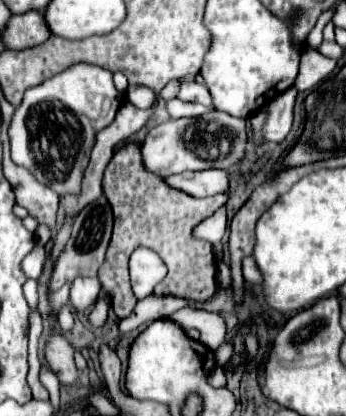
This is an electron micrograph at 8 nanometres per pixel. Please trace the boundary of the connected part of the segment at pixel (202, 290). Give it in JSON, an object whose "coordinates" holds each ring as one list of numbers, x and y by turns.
{"coordinates":[[127,143,115,151,113,159,105,169,103,191,111,203,115,225,113,225,113,239,107,249,107,259,99,269,99,281,101,287,109,293,111,307,119,319,129,317,137,305,137,297,133,295,129,285,127,261,129,255,141,245,153,249,169,269,167,277,161,283,161,293,157,293,159,297,175,295,193,301,207,301,213,297,217,289,215,287,217,263,211,251,211,243,195,241,191,237,191,231,199,221,207,219,221,205,225,205,227,195,219,193,213,195,211,199,193,199,183,191,171,189,169,185,163,183,159,175,153,175,143,167,137,143]]}

